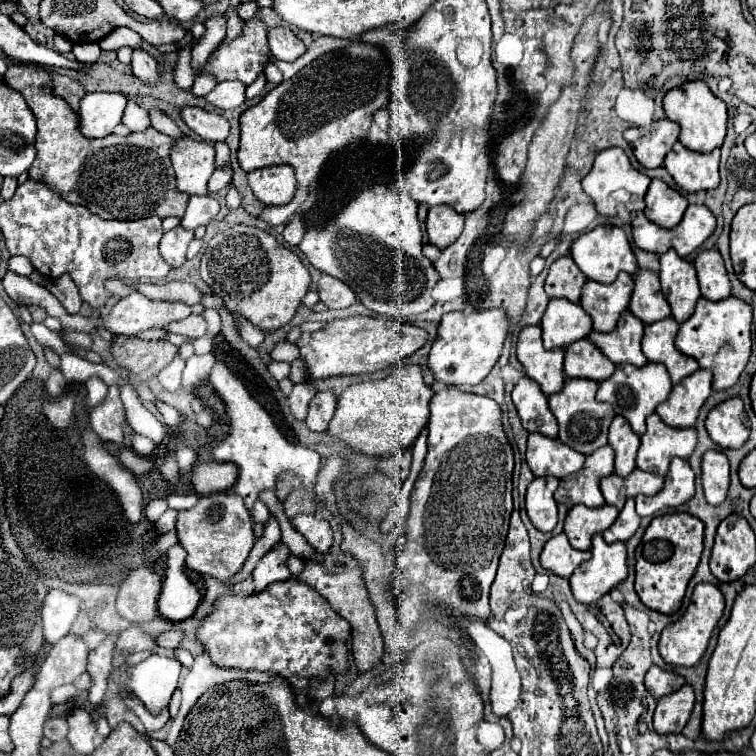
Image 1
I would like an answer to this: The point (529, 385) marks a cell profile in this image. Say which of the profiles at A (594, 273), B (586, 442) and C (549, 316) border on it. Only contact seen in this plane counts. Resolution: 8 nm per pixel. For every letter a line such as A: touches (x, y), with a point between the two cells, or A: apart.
A: apart
B: touches (553, 415)
C: apart

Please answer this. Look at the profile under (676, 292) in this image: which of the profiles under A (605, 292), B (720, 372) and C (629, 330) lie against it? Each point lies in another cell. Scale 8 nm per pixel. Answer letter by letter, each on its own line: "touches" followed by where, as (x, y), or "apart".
A: apart
B: touches (692, 313)
C: apart

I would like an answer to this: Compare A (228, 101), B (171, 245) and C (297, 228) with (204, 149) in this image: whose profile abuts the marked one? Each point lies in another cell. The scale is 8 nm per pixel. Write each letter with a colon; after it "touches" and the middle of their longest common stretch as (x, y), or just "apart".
A: apart
B: apart
C: apart

